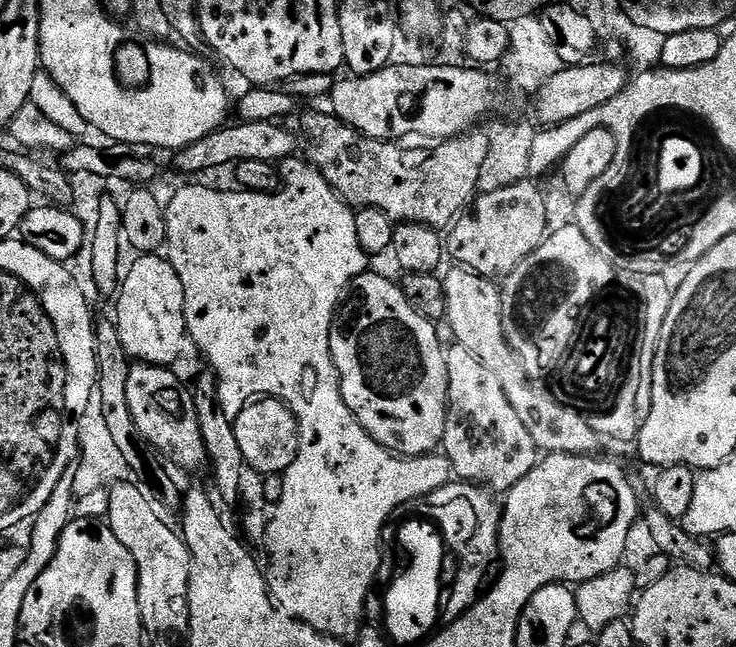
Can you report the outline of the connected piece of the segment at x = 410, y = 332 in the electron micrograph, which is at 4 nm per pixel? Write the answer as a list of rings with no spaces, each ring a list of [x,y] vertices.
[[[369,270],[353,280],[350,285],[350,295],[343,305],[342,311],[332,321],[330,330],[330,350],[332,351],[332,361],[336,367],[336,373],[340,375],[340,393],[346,402],[346,406],[358,418],[358,422],[378,442],[387,452],[397,456],[411,458],[414,456],[427,456],[435,453],[444,443],[444,431],[446,430],[446,410],[448,409],[448,375],[446,374],[446,351],[445,345],[440,345],[440,336],[436,333],[437,325],[431,320],[422,318],[410,302],[406,302],[404,291],[400,289],[399,283],[394,279],[387,280],[384,276],[379,276],[375,270]]]

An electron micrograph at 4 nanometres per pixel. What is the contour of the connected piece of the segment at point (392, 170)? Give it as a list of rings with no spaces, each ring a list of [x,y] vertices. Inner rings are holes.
[[[312,112],[305,118],[302,136],[308,139],[308,156],[315,171],[353,209],[377,208],[393,222],[447,230],[475,201],[488,148],[487,131],[473,130],[435,146],[404,148],[408,146],[371,140],[324,112]]]

